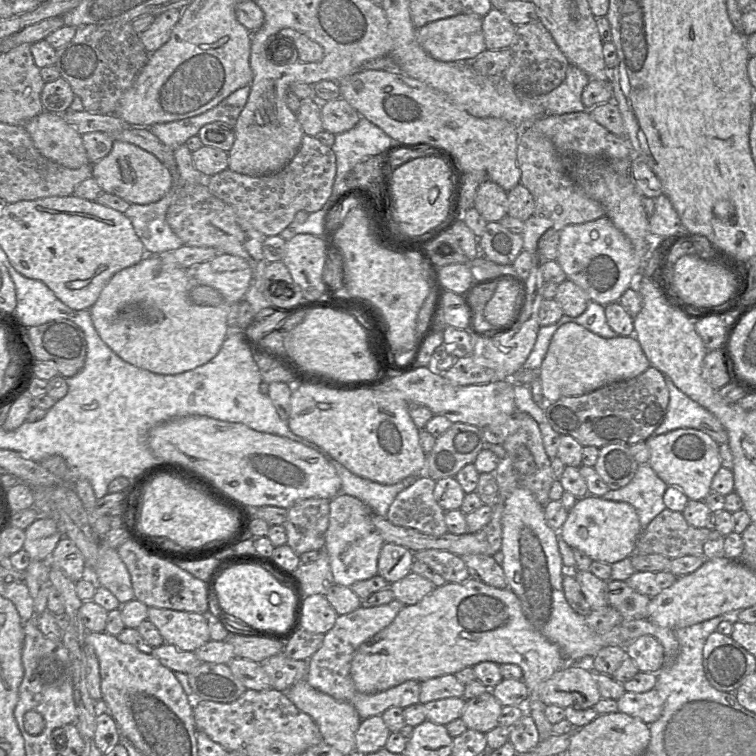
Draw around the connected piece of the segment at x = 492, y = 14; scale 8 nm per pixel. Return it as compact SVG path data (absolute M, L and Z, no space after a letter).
M492 7L482 19L482 31L486 50L500 50L510 48L516 26L500 9Z

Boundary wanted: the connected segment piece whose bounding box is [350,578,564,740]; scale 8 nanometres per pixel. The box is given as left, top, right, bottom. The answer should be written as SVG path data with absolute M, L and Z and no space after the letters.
M473 578L460 583L446 582L441 587L436 587L417 604L404 606L390 625L357 649L352 659L350 674L359 692L374 694L408 680L421 683L446 674L454 675L466 667L474 667L484 661L516 664L522 669L522 680L528 689L525 712L534 720L541 740L551 736L552 724L544 714L546 705L540 700L540 685L564 666L563 656L555 643L529 623L520 600L509 588L495 588Z

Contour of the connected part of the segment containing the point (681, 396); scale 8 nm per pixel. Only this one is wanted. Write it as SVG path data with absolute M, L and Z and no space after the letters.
M664 375L664 381L669 392L669 404L663 422L652 436L690 428L706 433L719 445L728 443L726 429L713 414L680 391L667 375Z

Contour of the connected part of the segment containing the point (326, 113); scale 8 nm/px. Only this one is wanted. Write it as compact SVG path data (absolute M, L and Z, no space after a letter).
M344 99L321 102L323 129L334 135L354 128L360 120L359 113Z

